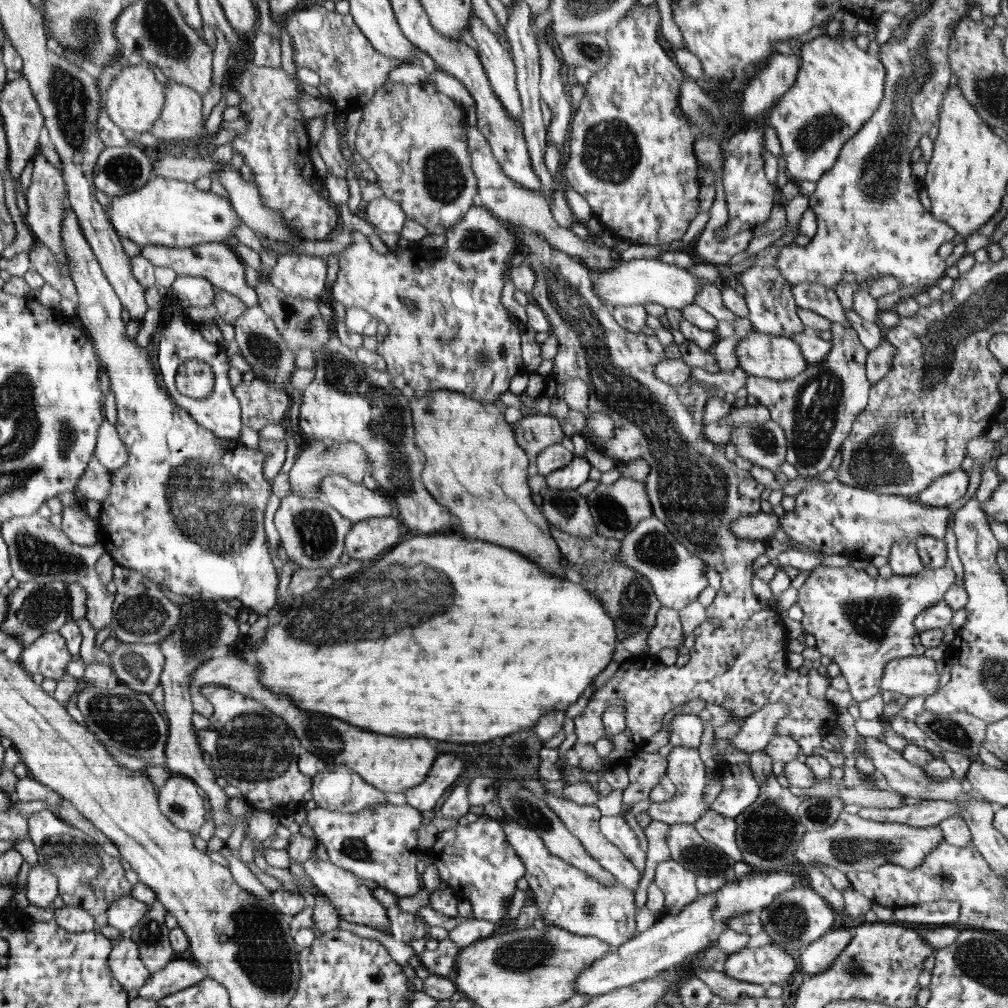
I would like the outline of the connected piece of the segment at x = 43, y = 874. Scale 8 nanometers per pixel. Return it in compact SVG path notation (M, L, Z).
M39 863L32 865L27 878L27 894L29 902L40 908L48 908L58 896L57 878Z

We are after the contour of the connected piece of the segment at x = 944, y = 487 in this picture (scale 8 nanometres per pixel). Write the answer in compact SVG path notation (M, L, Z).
M961 468L938 476L922 490L918 500L925 506L930 507L949 507L958 502L968 490L968 473Z

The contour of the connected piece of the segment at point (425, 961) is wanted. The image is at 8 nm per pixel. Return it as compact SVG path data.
M448 936L439 941L435 950L424 949L419 959L431 975L448 977L453 973L454 961L458 958L459 951L458 945Z

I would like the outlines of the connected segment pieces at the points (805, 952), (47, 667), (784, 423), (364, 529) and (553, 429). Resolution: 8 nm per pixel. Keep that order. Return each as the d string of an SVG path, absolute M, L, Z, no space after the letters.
M851 929L832 930L801 949L800 960L803 971L810 976L828 971L838 955L852 940L853 933Z
M57 632L42 634L24 649L20 662L31 674L43 674L47 678L53 678L58 682L64 674L64 668L72 658L68 642Z
M836 325L831 338L832 348L821 363L808 364L794 378L785 381L772 381L758 376L749 376L745 388L747 394L755 396L759 404L768 407L771 419L779 424L787 438L786 460L796 468L801 477L814 477L830 468L834 456L841 450L842 443L852 430L856 417L866 408L871 382L866 376L866 347L860 343L856 331Z
M396 516L367 519L354 524L346 536L350 559L374 560L380 552L394 548L400 542L400 520Z
M552 414L524 415L513 424L513 433L532 464L545 448L560 443L565 436Z

